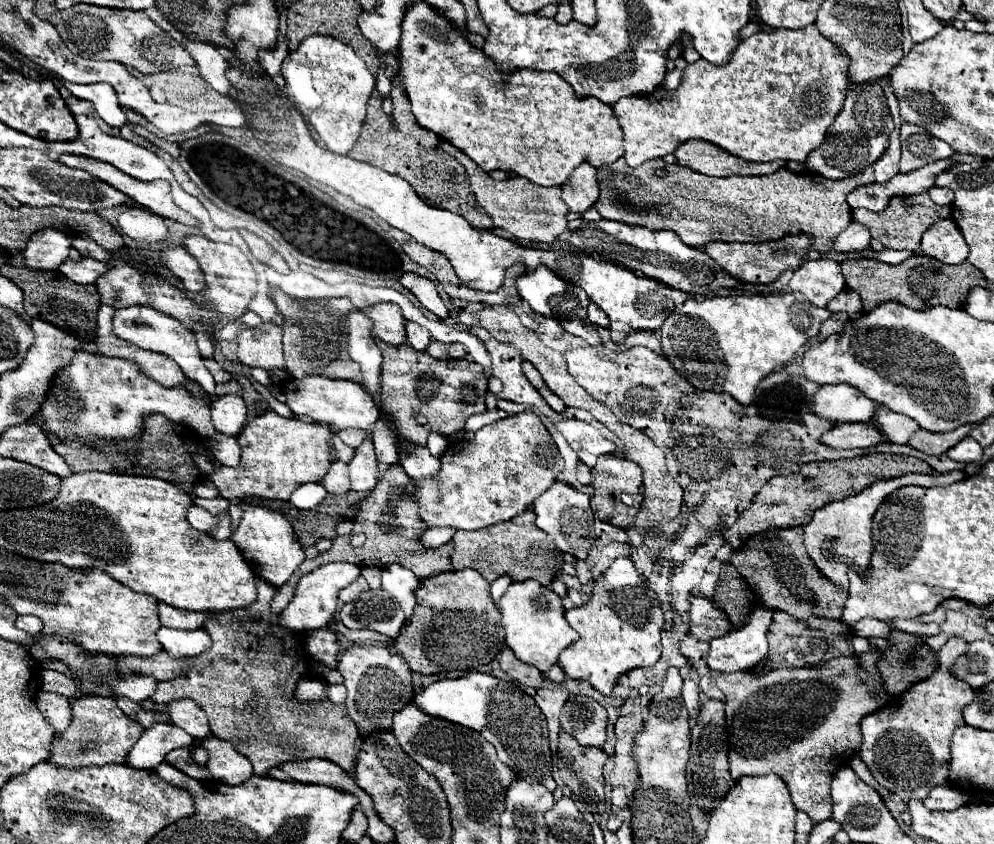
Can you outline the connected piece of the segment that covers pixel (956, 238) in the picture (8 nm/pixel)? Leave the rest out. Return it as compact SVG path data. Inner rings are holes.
M951 218L935 222L923 234L921 250L927 256L933 256L945 264L961 264L961 262L965 262L965 258L969 254L963 234L959 232L957 224Z

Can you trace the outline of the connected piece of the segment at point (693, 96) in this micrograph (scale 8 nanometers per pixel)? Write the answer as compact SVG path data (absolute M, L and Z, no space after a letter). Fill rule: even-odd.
M817 24L797 30L757 32L743 40L723 66L713 66L703 58L687 64L677 90L657 88L653 94L617 100L611 108L623 130L624 158L635 168L651 158L673 154L679 144L691 138L701 138L751 162L771 162L777 158L805 162L809 152L823 144L829 126L843 110L849 88L849 64L851 58L845 50L839 48L839 44L831 44L831 40L819 32Z

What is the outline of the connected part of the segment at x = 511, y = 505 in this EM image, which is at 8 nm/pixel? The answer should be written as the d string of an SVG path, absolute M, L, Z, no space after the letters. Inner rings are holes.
M533 412L511 414L503 420L497 420L497 424L489 424L477 430L473 440L449 444L449 450L441 456L441 472L437 476L437 482L415 482L419 514L429 526L453 526L457 530L479 530L507 522L525 512L545 490L549 490L561 470L563 458L539 416L535 416Z

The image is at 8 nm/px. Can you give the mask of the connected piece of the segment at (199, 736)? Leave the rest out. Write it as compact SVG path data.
M189 700L171 702L167 706L167 712L169 712L173 724L181 726L195 740L205 740L207 738L207 716L193 702L189 702Z

